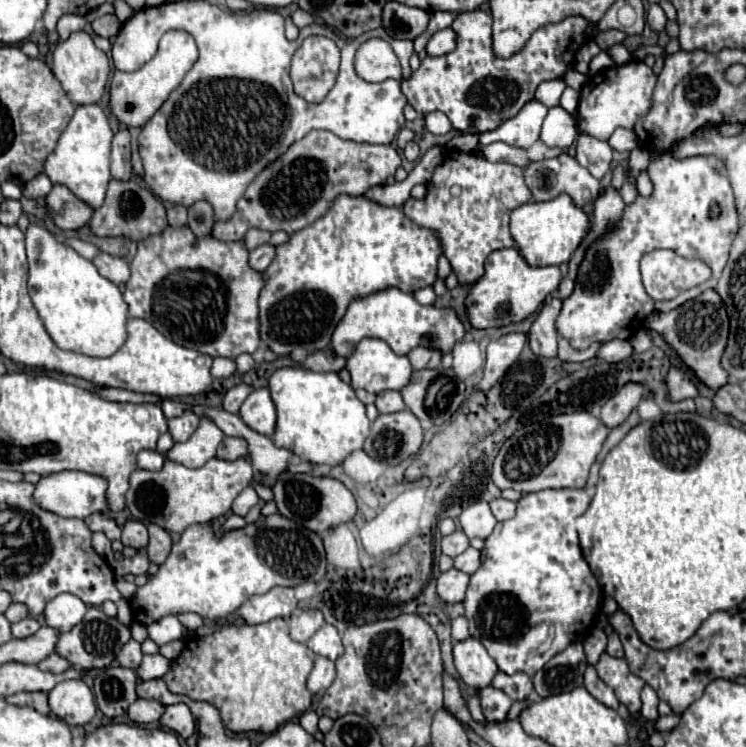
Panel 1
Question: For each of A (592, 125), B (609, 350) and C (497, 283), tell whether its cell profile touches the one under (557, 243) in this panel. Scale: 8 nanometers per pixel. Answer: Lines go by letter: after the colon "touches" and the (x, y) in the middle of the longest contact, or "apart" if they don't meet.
A: apart
B: apart
C: touches (535, 265)

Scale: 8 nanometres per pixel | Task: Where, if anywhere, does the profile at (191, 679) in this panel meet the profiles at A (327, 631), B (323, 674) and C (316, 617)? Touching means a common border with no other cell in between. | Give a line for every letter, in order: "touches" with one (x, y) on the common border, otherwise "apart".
A: touches (311, 650)
B: touches (309, 675)
C: touches (291, 636)

